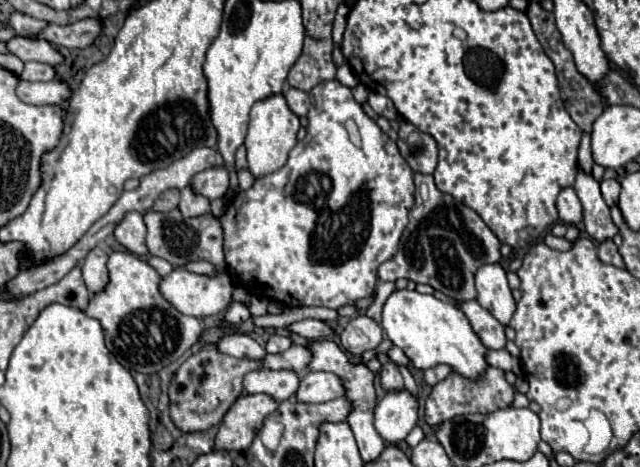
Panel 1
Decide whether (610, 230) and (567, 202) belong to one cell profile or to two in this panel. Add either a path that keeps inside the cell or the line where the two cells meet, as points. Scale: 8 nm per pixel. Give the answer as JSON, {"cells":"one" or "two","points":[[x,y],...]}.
{"cells":"two","points":[[573,187],[583,207],[582,226]]}

